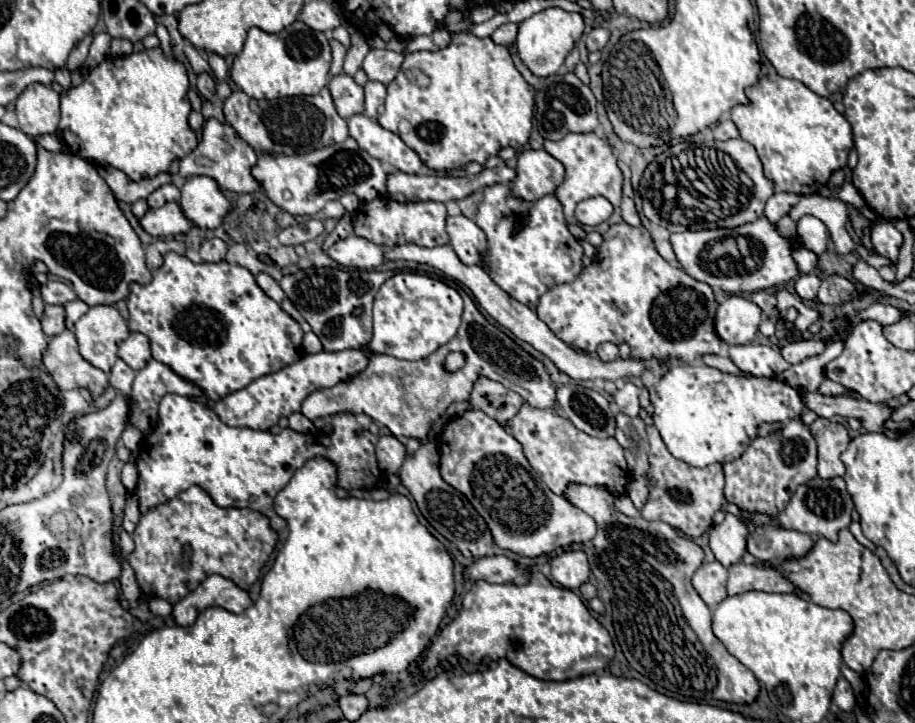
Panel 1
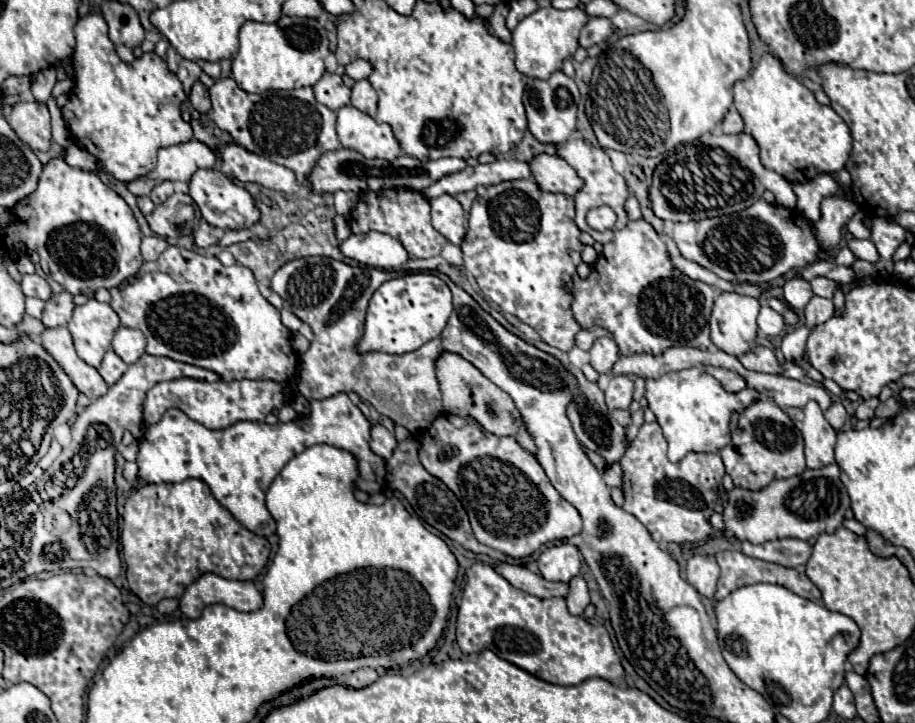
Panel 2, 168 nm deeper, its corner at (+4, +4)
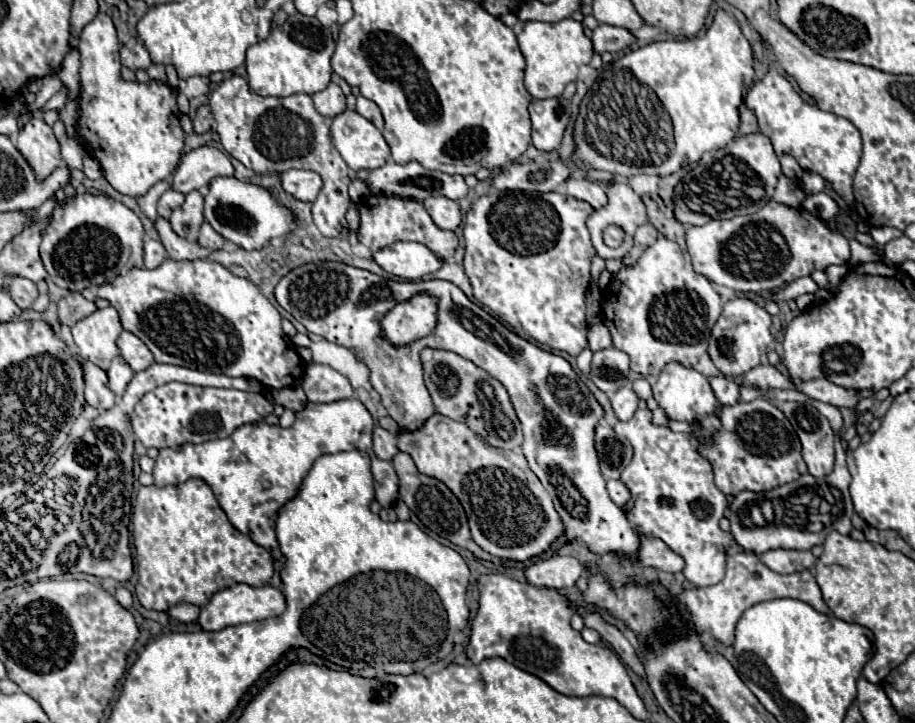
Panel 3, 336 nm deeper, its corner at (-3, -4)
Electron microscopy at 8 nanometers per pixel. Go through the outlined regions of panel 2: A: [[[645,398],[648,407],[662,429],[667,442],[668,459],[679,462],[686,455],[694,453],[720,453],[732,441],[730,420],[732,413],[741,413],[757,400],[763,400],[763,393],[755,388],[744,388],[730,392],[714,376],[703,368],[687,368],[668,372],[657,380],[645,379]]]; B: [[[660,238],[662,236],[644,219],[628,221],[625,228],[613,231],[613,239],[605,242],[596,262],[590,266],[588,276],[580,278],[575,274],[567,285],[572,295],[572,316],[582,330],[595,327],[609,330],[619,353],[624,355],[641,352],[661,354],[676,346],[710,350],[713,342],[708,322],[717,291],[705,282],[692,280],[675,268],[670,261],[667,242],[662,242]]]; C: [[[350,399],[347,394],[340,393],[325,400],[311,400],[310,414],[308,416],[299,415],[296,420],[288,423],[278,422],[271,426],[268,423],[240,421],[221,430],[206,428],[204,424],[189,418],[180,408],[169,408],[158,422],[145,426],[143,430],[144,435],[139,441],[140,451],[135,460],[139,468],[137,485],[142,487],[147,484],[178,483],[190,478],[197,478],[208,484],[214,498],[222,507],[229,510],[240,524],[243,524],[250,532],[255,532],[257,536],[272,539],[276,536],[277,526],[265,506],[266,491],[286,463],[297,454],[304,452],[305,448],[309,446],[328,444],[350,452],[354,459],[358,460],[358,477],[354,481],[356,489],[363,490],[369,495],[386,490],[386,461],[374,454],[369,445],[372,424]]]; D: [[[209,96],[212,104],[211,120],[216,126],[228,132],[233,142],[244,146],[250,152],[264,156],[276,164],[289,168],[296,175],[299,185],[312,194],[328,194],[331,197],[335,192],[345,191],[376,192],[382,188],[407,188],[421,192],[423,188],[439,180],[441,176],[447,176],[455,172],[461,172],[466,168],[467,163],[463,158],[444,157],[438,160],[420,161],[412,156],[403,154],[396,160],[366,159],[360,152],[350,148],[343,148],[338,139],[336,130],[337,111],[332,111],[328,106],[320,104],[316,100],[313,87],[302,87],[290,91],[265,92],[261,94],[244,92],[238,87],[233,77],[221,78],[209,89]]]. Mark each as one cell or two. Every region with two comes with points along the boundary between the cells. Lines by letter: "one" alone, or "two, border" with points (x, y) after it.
A: one
B: one
C: one
D: two, border (340, 147), (329, 149), (311, 166), (306, 176), (307, 190)

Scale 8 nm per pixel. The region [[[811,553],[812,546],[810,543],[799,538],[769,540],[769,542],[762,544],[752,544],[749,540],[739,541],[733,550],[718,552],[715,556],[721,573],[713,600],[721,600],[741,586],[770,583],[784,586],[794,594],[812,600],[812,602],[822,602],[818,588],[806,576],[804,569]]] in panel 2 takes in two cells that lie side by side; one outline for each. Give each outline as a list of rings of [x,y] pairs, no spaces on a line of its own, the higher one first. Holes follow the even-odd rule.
[[[799,538],[769,540],[762,544],[752,544],[749,540],[743,540],[737,545],[747,556],[780,564],[786,568],[804,568],[812,553],[810,543]]]
[[[736,545],[733,550],[718,552],[715,558],[721,571],[716,587],[716,593],[713,597],[713,600],[715,601],[725,598],[730,592],[741,588],[741,586],[754,585],[757,583],[770,583],[784,586],[784,588],[788,588],[788,590],[794,592],[794,594],[798,594],[798,596],[802,596],[802,598],[807,598],[807,600],[812,600],[812,602],[822,602],[818,588],[816,588],[814,583],[810,581],[810,578],[806,576],[803,567],[786,568],[786,566],[780,566],[780,564],[765,562],[765,560],[747,556],[747,554],[741,552],[738,545]]]

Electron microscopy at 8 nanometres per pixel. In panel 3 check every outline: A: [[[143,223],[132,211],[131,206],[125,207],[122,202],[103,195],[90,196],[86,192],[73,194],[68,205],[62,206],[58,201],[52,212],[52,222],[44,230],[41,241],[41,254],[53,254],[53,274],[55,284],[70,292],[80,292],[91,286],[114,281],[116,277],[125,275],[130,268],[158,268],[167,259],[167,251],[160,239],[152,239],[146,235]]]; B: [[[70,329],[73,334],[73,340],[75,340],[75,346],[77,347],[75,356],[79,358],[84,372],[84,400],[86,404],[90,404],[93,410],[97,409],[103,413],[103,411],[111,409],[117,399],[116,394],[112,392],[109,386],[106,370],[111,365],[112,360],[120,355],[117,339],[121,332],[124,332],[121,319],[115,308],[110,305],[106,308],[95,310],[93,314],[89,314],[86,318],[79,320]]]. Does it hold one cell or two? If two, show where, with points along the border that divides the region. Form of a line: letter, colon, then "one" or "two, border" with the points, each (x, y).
A: two, border (146, 235), (143, 239), (144, 266)
B: two, border (79, 359), (91, 361), (105, 371)

